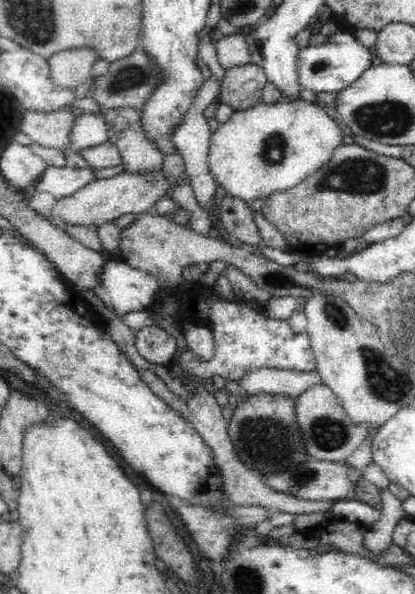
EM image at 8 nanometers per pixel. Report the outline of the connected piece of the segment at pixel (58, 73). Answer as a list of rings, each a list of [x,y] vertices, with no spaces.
[[[91,48],[59,51],[48,57],[49,76],[55,88],[75,90],[92,78],[92,67],[97,60]]]

